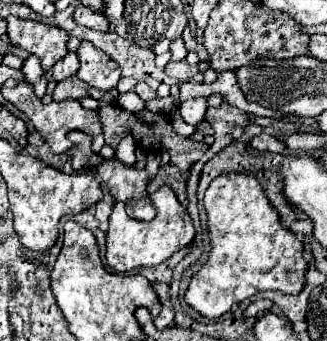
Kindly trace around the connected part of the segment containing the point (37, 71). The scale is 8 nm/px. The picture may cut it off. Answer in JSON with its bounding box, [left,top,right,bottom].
[21,55,47,99]

